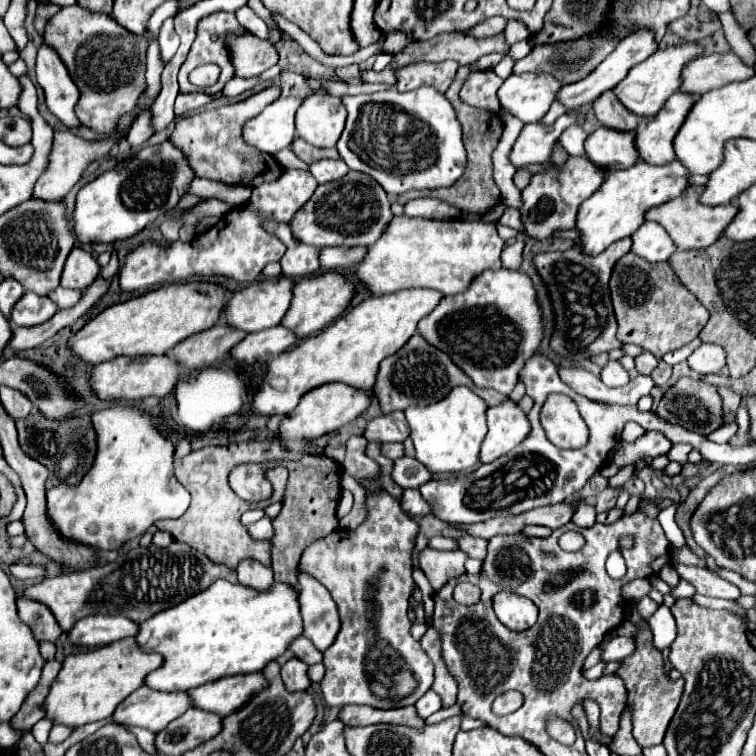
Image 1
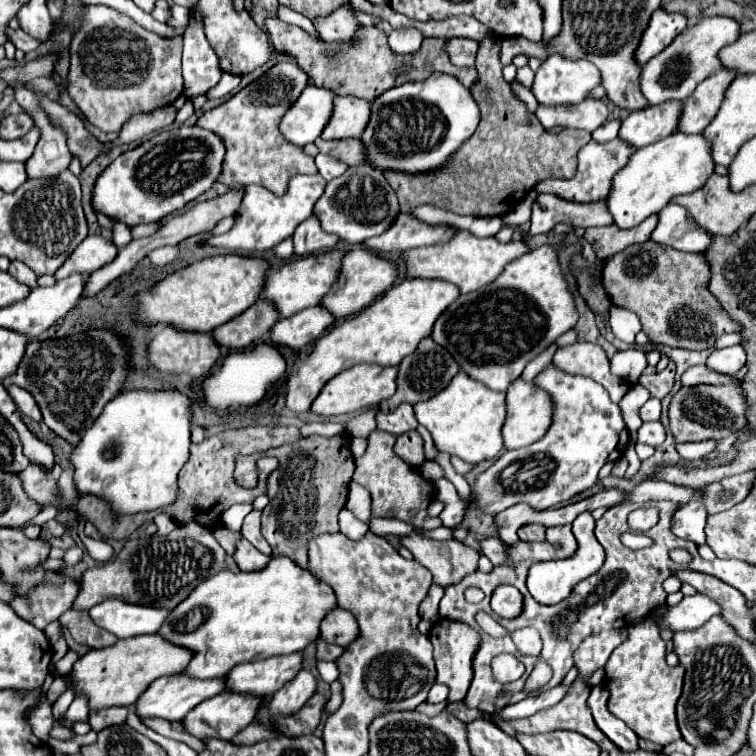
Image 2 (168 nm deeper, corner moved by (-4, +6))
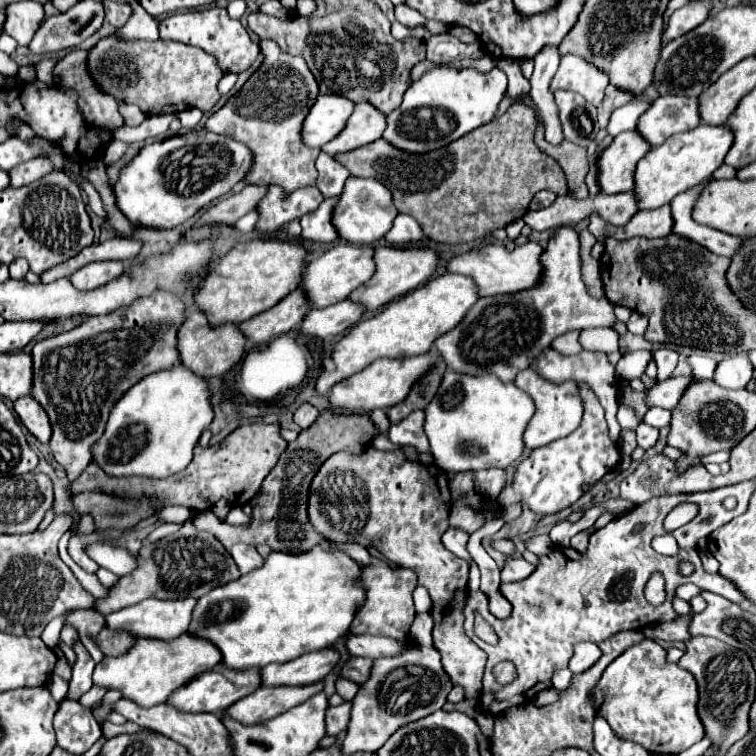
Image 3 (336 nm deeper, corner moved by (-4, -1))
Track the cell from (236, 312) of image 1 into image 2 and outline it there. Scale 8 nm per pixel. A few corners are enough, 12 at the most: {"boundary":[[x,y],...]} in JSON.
{"boundary":[[346,251],[288,261],[266,279],[280,317],[318,305]]}

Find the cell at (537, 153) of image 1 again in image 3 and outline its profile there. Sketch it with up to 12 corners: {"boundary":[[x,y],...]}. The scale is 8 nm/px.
{"boundary":[[556,92],[564,138],[586,148],[600,130],[596,106]]}

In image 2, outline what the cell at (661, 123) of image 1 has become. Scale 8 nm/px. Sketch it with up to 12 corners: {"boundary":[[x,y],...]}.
{"boundary":[[720,69],[684,101],[678,129],[700,133],[736,71]]}

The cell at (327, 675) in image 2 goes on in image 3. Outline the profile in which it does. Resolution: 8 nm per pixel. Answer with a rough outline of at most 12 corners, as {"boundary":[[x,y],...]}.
{"boundary":[[344,678],[336,680],[336,694],[344,700],[354,698],[358,684]]}

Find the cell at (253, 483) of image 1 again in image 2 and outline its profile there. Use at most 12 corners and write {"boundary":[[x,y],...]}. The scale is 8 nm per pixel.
{"boundary":[[310,435],[236,461],[266,479],[262,535],[308,565],[308,541],[338,531],[354,473],[350,435]]}

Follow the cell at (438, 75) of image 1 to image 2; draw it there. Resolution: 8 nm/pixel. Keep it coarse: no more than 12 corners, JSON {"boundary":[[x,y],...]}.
{"boundary":[[446,39],[444,49],[456,67],[472,67],[478,43]]}

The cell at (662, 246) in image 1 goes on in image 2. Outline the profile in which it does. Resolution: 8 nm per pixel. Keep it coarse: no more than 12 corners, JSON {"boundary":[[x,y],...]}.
{"boundary":[[676,203],[658,213],[652,241],[706,251],[712,235]]}

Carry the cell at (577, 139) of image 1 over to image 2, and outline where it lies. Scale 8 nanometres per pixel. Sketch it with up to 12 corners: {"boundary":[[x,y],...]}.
{"boundary":[[620,119],[600,125],[592,139],[598,143],[618,137]]}

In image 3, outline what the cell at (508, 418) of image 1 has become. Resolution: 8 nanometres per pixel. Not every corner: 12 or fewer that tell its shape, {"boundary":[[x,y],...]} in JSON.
{"boundary":[[532,368],[514,384],[536,412],[524,446],[568,436],[582,420],[576,384],[552,384]]}

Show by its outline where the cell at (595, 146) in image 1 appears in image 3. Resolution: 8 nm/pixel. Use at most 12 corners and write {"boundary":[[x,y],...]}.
{"boundary":[[660,96],[636,132],[650,146],[700,124],[698,98]]}

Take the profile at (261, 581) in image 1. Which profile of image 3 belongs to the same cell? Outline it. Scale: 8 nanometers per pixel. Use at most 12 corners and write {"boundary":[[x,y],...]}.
{"boundary":[[236,544],[230,554],[240,574],[264,564],[254,546]]}

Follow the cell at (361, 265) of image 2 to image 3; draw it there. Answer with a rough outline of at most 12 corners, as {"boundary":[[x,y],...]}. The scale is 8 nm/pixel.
{"boundary":[[374,244],[374,276],[348,300],[376,310],[424,284],[434,250]]}

